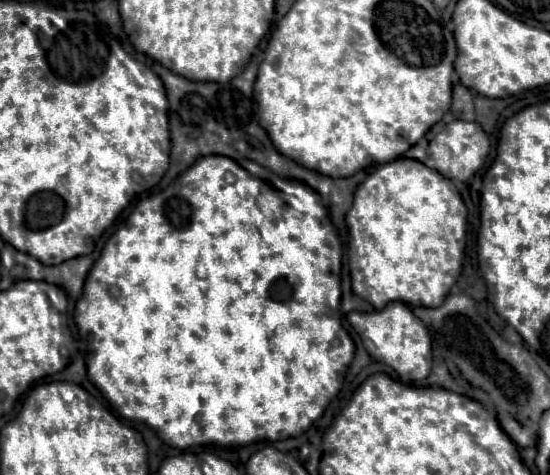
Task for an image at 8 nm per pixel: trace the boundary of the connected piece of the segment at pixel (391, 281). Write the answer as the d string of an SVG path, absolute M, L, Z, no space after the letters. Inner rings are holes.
M398 157L390 163L384 163L372 171L372 175L356 189L354 203L350 211L346 213L346 223L349 231L349 266L352 282L352 291L366 299L376 309L384 309L392 301L402 301L406 305L426 305L426 307L440 307L450 293L450 287L458 281L458 275L462 271L462 257L464 253L464 235L466 235L466 205L462 197L458 195L454 183L450 179L444 179L438 171L426 167L424 163L408 157Z

